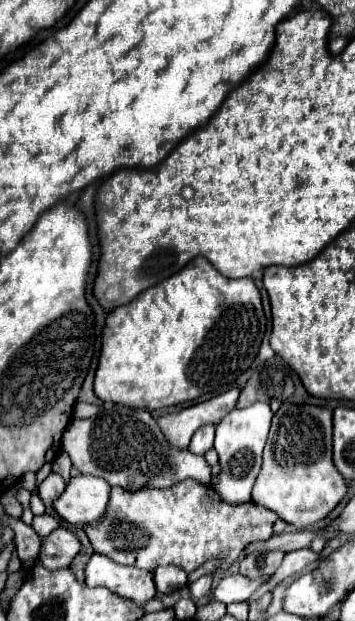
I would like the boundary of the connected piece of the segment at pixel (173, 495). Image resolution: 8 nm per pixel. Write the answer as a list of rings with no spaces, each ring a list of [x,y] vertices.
[[[185,480],[167,490],[141,488],[137,492],[125,492],[121,488],[113,488],[105,516],[99,522],[85,526],[85,532],[95,552],[109,556],[117,564],[149,572],[163,564],[175,564],[193,572],[205,560],[215,556],[223,556],[225,564],[231,566],[247,544],[273,536],[275,520],[277,514],[263,506],[253,502],[229,506],[221,502],[211,486]]]

